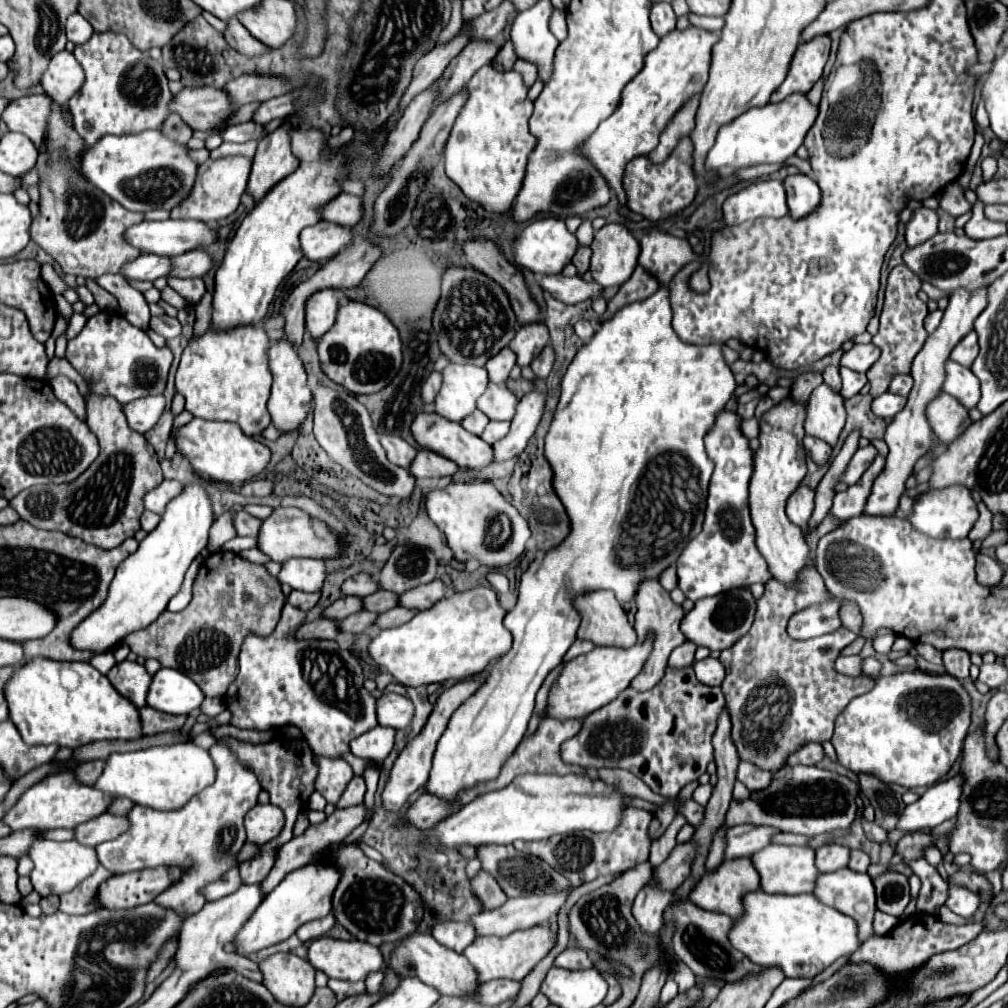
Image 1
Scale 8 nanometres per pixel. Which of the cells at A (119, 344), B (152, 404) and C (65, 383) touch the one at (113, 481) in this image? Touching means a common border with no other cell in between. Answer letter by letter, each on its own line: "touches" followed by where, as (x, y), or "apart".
A: touches (105, 394)
B: touches (129, 424)
C: touches (84, 406)

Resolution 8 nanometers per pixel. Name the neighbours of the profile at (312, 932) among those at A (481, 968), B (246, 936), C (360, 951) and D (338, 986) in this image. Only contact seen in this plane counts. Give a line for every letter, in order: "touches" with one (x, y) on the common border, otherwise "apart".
A: apart
B: touches (311, 920)
C: touches (317, 938)
D: apart

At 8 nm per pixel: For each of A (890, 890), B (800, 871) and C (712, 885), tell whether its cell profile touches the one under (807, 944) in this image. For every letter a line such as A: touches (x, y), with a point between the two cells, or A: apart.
A: apart
B: touches (784, 893)
C: touches (744, 902)

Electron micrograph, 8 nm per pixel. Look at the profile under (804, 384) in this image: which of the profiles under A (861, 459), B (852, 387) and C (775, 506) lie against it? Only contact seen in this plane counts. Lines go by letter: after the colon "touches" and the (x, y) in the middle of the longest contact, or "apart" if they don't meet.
A: apart
B: apart
C: touches (796, 401)

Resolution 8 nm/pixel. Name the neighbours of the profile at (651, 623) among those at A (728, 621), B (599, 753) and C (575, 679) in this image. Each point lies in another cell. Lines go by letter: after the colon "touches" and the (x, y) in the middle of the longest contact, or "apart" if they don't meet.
A: touches (681, 630)
B: touches (649, 689)
C: touches (649, 656)

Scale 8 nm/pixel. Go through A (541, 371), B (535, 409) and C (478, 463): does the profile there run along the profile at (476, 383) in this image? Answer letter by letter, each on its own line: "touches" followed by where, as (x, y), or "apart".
A: apart
B: apart
C: touches (445, 417)

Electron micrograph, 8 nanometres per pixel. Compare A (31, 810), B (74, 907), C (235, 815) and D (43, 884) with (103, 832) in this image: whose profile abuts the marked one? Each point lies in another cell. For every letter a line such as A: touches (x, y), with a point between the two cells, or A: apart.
A: touches (89, 819)
B: apart
C: touches (116, 835)
D: touches (83, 844)

